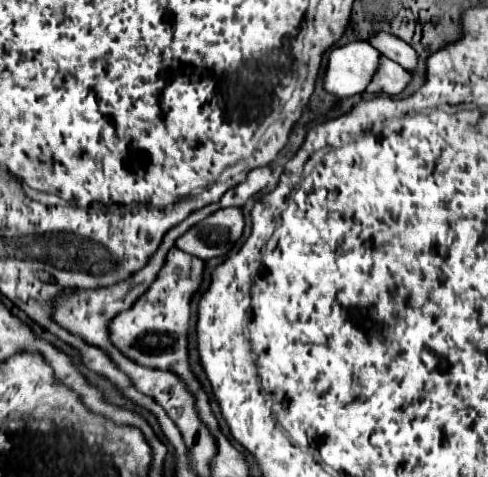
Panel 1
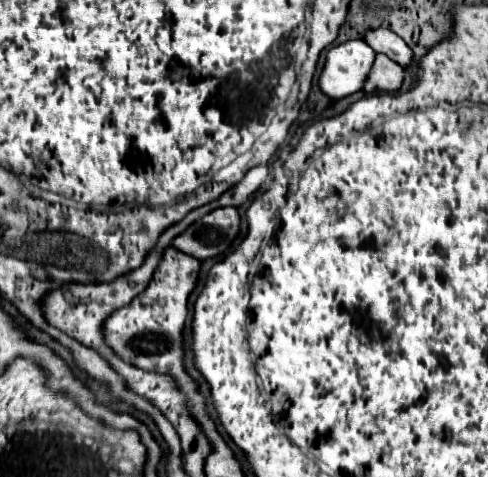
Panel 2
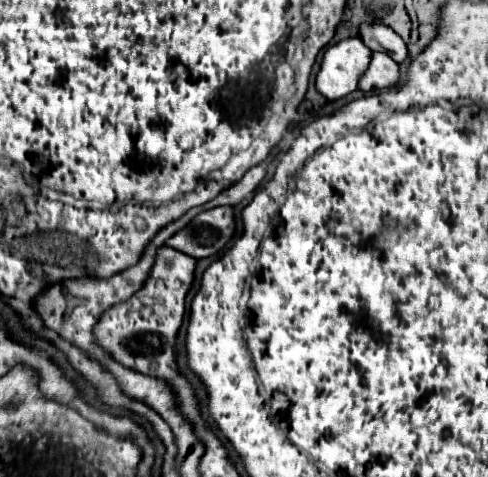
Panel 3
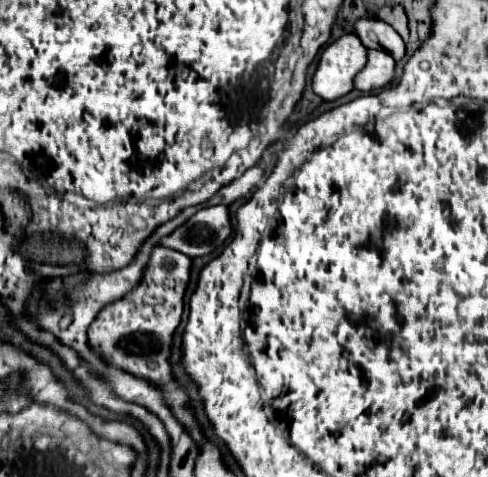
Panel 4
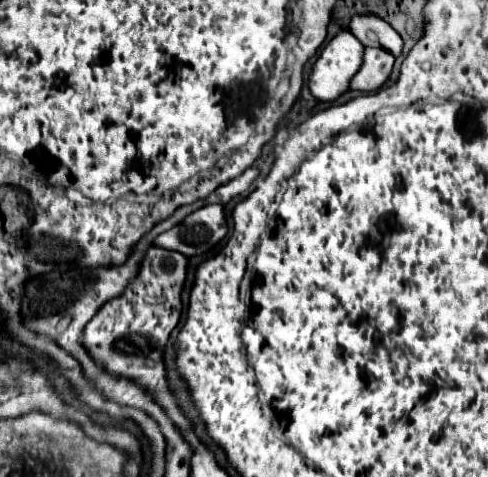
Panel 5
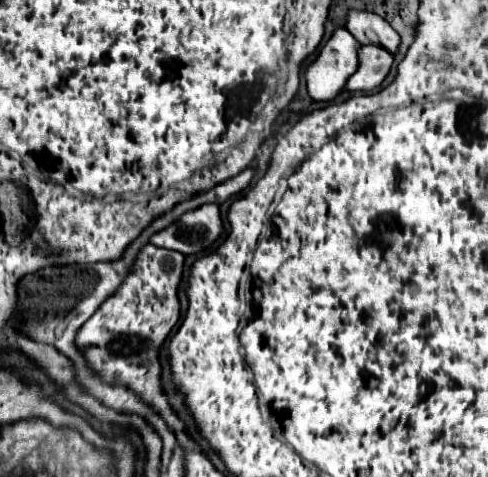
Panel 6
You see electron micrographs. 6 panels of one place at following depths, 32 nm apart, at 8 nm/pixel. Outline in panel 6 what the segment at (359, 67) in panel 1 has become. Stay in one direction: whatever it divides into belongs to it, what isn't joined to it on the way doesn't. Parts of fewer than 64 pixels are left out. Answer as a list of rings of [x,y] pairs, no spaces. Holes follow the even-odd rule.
[[[346,28],[332,34],[306,70],[306,86],[314,100],[330,102],[344,90],[348,78],[358,70],[358,50],[360,42]]]

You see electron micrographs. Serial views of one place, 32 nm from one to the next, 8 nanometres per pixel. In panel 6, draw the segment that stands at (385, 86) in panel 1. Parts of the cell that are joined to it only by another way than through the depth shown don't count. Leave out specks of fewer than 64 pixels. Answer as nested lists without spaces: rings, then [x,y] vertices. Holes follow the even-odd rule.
[[[362,46],[360,48],[360,66],[356,74],[350,76],[346,90],[370,92],[378,88],[392,68],[394,56],[380,46]]]

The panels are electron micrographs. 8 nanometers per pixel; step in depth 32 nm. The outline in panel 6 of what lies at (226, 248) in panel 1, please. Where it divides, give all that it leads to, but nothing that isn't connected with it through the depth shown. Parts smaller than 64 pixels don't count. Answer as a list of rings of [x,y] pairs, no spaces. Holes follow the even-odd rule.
[[[204,204],[186,212],[176,224],[152,236],[152,244],[182,254],[198,254],[210,248],[224,234],[224,222],[218,204]]]

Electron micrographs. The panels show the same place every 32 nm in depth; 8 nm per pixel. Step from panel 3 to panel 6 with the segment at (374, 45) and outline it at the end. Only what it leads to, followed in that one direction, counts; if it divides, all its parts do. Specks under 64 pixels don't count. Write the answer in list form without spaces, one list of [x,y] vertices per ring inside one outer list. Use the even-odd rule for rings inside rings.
[[[350,12],[346,20],[346,28],[360,44],[382,46],[392,54],[398,52],[400,46],[398,32],[390,28],[384,18],[372,12]]]

